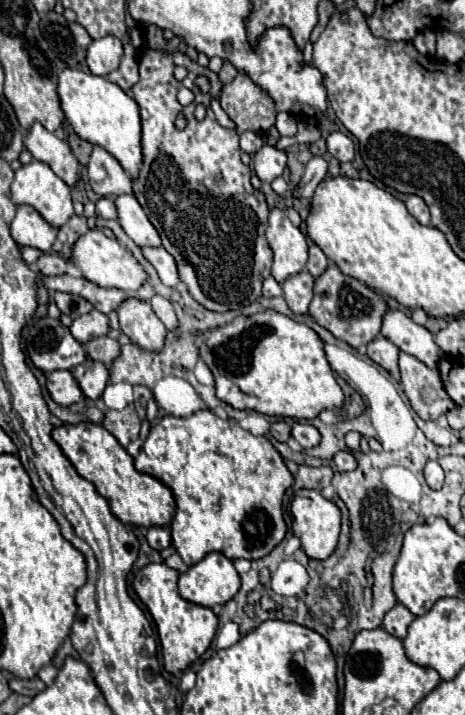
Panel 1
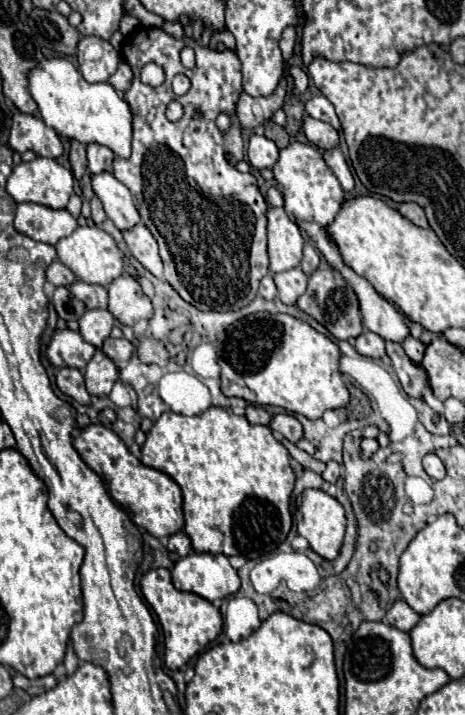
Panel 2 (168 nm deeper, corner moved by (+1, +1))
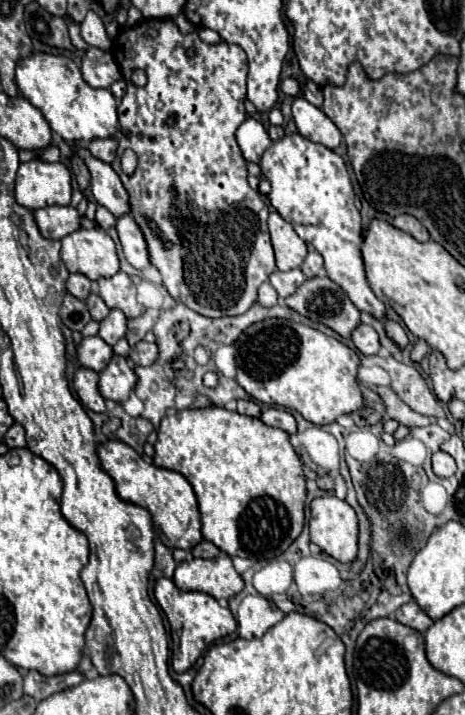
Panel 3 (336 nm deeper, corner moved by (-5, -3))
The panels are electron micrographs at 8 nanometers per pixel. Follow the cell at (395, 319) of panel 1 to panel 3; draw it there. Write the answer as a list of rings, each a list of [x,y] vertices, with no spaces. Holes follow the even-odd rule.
[[[285,134],[283,138],[273,142],[265,150],[259,166],[261,166],[261,174],[271,184],[271,192],[267,194],[271,206],[277,210],[284,220],[288,220],[292,224],[300,238],[315,246],[315,250],[325,260],[327,276],[347,292],[351,302],[359,310],[369,312],[369,314],[373,314],[381,320],[385,316],[385,304],[373,294],[373,290],[371,290],[371,286],[367,284],[367,278],[365,278],[363,258],[361,258],[361,242],[363,242],[361,216],[359,216],[359,210],[355,208],[355,194],[353,194],[353,186],[351,186],[343,158],[339,154],[335,154],[333,150],[303,138],[301,134]]]

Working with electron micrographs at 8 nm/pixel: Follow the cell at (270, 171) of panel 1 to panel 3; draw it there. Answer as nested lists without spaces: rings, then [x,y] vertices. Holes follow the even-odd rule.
[[[247,118],[239,128],[237,128],[237,144],[243,152],[243,158],[247,162],[261,162],[261,156],[265,152],[265,148],[269,148],[271,140],[267,136],[267,130],[263,128],[263,124],[255,118]]]

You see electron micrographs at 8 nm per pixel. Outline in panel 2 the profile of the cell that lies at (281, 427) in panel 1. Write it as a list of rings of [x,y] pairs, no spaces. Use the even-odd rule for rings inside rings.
[[[247,406],[245,416],[247,416],[249,424],[261,424],[261,426],[269,426],[271,418],[273,418],[265,408],[257,408],[257,406]]]

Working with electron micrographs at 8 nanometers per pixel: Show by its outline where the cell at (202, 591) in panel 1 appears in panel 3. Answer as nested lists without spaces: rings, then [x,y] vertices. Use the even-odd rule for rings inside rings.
[[[227,554],[211,560],[193,558],[177,564],[173,582],[179,590],[205,592],[217,600],[231,598],[243,590],[243,578],[237,574]]]

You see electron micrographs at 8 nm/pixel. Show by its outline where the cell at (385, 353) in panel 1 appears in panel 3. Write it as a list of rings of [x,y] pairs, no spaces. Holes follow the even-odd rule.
[[[359,324],[353,332],[351,332],[351,340],[353,344],[363,352],[363,354],[377,354],[381,344],[379,344],[379,336],[377,332],[367,326],[367,324]]]

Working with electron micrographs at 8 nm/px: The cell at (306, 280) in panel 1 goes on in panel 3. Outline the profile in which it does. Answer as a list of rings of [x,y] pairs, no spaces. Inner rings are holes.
[[[293,268],[289,272],[281,272],[281,270],[275,270],[271,276],[269,276],[269,282],[273,284],[273,288],[277,290],[277,294],[281,298],[287,298],[291,296],[303,282],[305,282],[305,276],[299,268]]]

